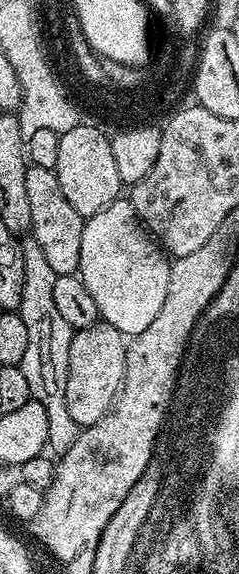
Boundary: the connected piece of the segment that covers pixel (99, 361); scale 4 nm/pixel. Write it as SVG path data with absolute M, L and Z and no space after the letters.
M102 320L95 322L89 328L75 331L73 340L69 344L69 376L65 380L65 404L69 408L69 416L80 428L97 424L101 416L111 411L115 397L123 389L125 376L125 356L127 355L128 339L113 324Z

